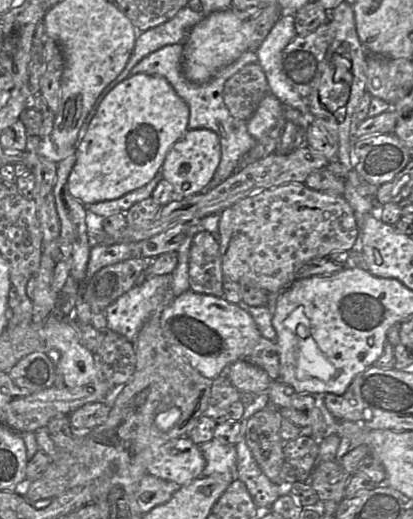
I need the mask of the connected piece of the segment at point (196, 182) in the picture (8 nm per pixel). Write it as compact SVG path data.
M188 129L168 151L162 165L162 178L168 181L174 191L174 201L182 200L202 192L213 178L221 159L221 145L218 135L209 129Z

